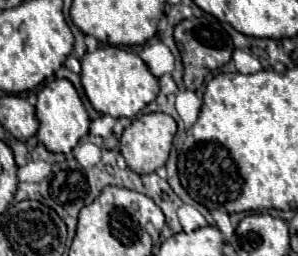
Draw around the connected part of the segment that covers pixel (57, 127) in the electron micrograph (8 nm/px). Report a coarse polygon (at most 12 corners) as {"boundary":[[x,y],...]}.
{"boundary":[[65,78],[35,104],[37,140],[69,154],[89,132],[89,114]]}

